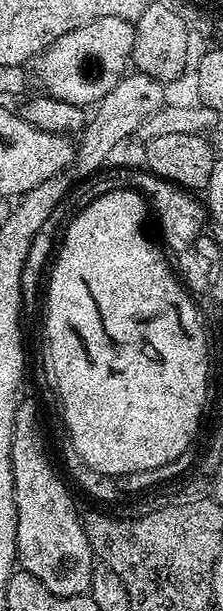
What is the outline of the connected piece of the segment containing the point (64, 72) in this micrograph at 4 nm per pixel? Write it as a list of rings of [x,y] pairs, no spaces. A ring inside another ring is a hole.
[[[101,16],[65,36],[61,36],[43,50],[41,57],[34,63],[35,78],[39,82],[47,82],[46,97],[53,100],[65,100],[65,104],[77,104],[84,108],[94,107],[119,82],[120,78],[128,73],[135,27],[131,21],[121,16]],[[83,58],[96,58],[99,61],[99,71],[96,74],[86,74],[83,71]]]

